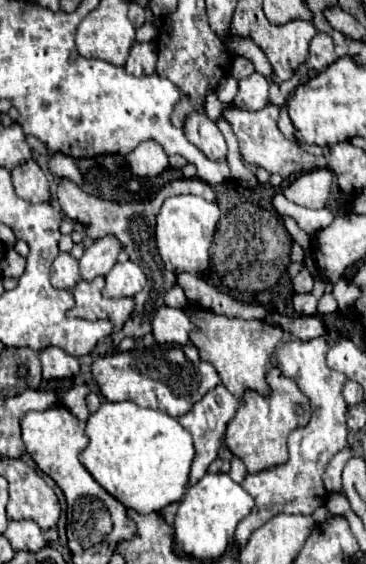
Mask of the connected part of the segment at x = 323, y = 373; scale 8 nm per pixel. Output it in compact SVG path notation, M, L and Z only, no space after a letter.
M327 332L325 336L319 336L315 340L289 340L283 342L277 348L277 362L281 362L281 372L297 382L303 394L309 396L311 400L311 420L307 426L297 428L289 434L289 460L285 464L279 464L269 470L261 470L257 474L247 474L241 486L255 498L255 508L253 512L243 518L237 526L235 540L243 546L251 532L263 526L271 516L275 514L313 514L319 506L325 504L327 500L327 490L323 488L321 474L327 466L327 462L343 448L347 448L347 424L345 424L345 414L347 414L347 404L343 400L343 384L345 384L345 374L331 370L325 364L325 356L329 352L329 346L337 344L341 338L345 338L339 332Z

